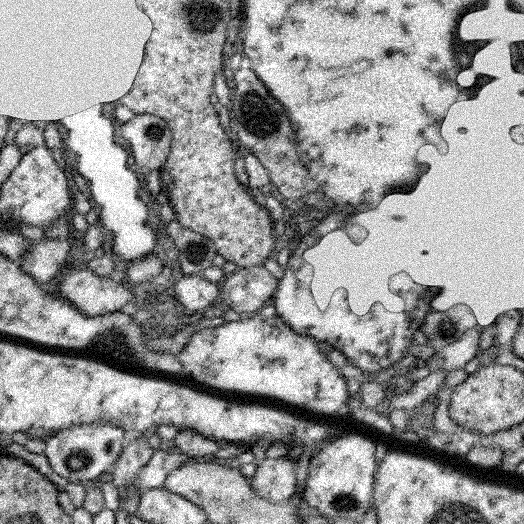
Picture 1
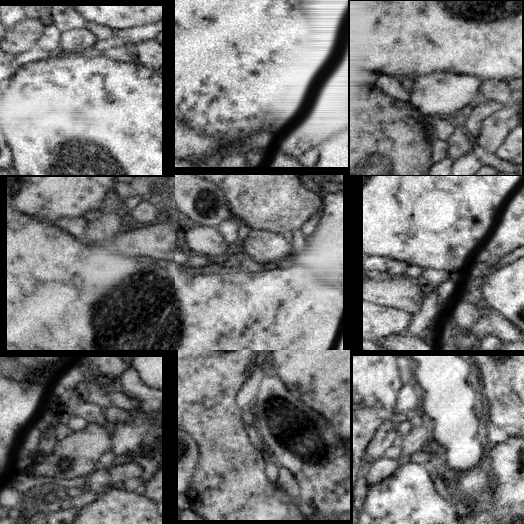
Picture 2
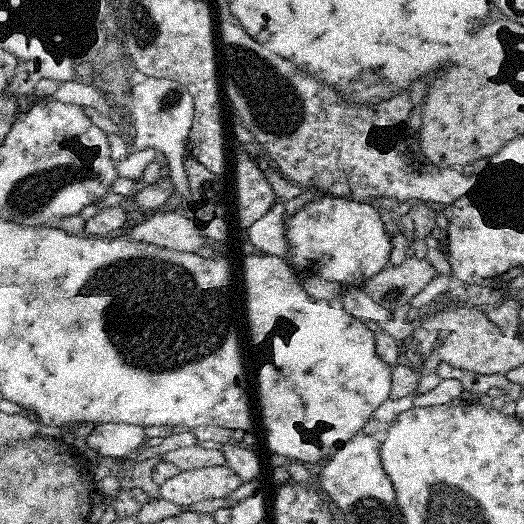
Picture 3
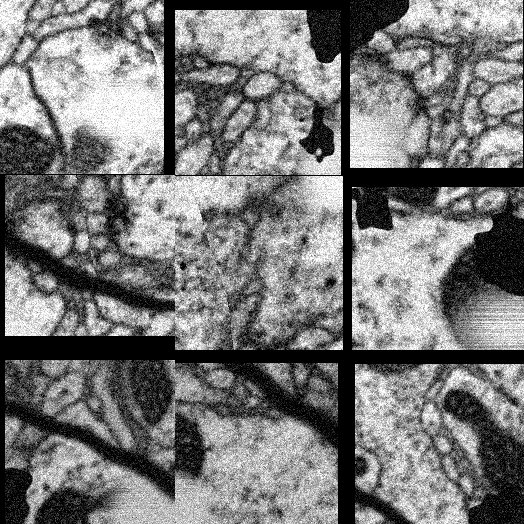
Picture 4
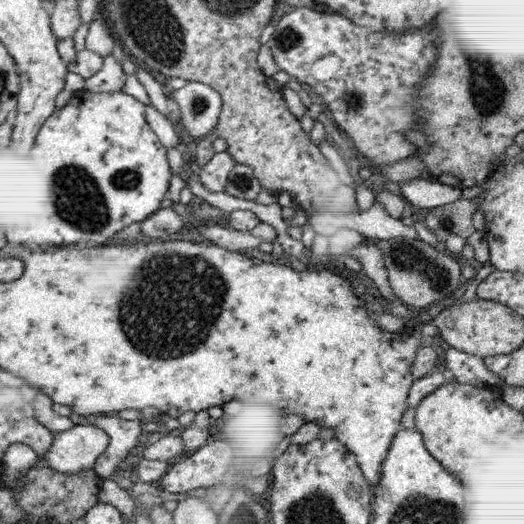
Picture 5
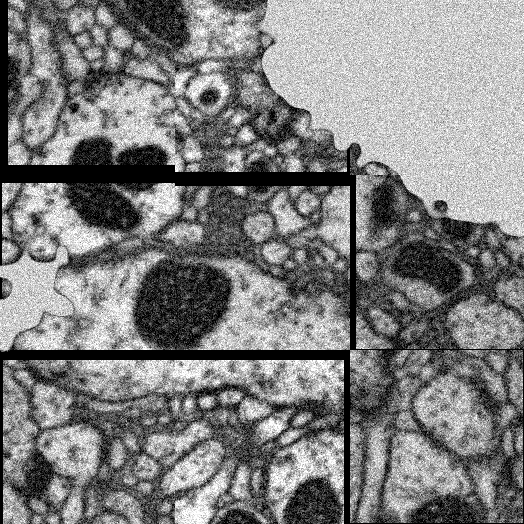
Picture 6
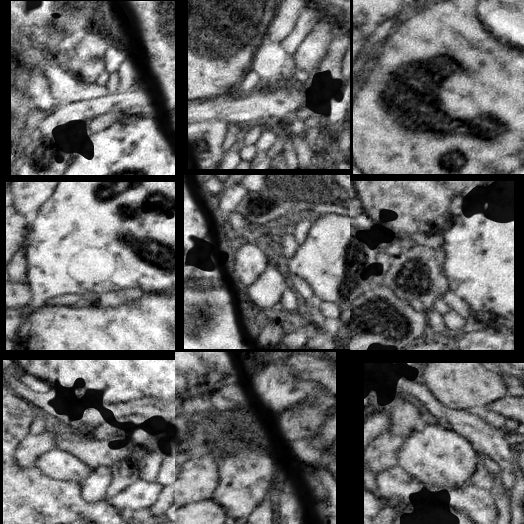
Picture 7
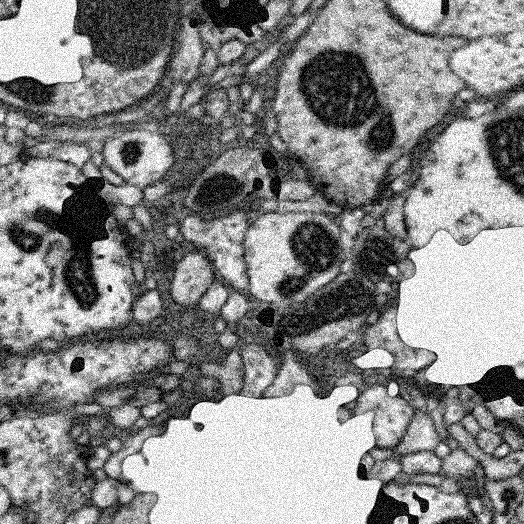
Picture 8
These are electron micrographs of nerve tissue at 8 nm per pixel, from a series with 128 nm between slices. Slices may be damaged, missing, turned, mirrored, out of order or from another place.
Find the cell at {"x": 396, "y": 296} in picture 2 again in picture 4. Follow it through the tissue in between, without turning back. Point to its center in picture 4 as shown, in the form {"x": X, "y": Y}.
{"x": 497, "y": 71}

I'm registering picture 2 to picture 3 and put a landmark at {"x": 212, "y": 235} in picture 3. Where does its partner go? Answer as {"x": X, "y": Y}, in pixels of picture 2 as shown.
{"x": 202, "y": 244}

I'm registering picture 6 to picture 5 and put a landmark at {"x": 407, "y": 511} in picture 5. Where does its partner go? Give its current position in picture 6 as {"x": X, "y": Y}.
{"x": 401, "y": 510}

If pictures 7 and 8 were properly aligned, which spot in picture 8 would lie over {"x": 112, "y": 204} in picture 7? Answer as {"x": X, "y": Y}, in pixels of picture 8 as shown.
{"x": 22, "y": 235}

